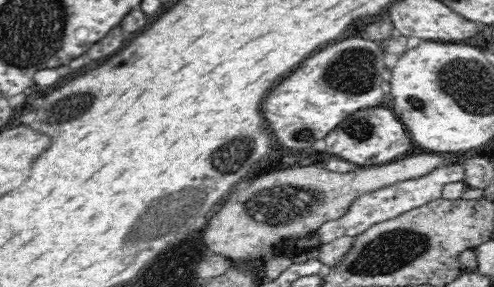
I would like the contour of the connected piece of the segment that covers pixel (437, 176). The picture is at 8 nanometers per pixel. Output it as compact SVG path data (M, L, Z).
M448 162L447 165L442 165L441 167L442 168L432 170L430 174L426 174L426 176L422 176L422 178L404 180L403 182L380 188L362 194L362 196L358 196L358 198L354 198L352 204L350 204L350 208L348 208L348 212L346 212L344 216L340 216L340 218L336 218L336 220L330 220L330 222L326 222L320 226L317 233L321 238L321 242L326 244L341 236L356 237L375 224L396 218L413 208L421 207L426 203L439 199L442 196L442 188L444 188L444 186L466 179L464 164Z

